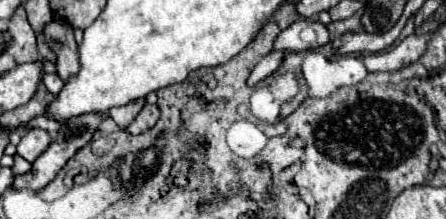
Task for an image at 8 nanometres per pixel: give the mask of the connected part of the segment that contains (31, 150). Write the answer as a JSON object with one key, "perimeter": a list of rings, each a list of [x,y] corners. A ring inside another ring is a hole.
{"perimeter":[[[32,128],[32,130],[28,130],[24,136],[22,136],[22,140],[20,140],[20,144],[18,144],[18,154],[24,158],[24,160],[28,160],[28,162],[34,162],[48,146],[50,146],[50,136],[48,136],[48,132],[46,130],[40,130],[40,128]]]}

